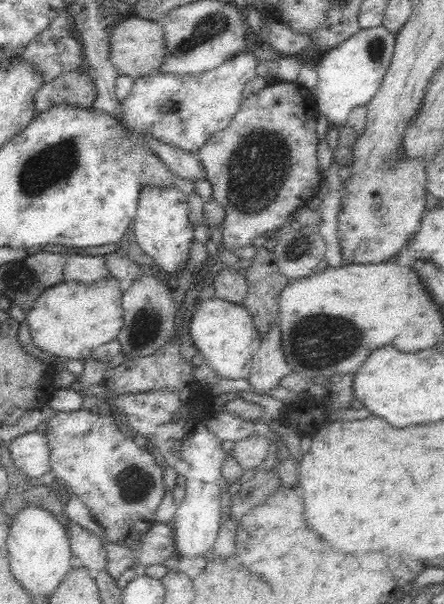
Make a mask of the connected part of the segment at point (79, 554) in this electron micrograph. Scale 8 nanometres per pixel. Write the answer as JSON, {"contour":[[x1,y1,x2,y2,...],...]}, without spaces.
{"contour":[[69,521,68,537,76,565,89,569,89,574,94,579,100,572,106,571,109,552,93,532]]}

